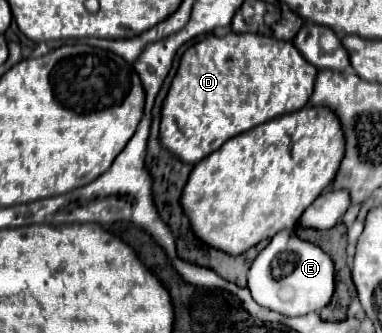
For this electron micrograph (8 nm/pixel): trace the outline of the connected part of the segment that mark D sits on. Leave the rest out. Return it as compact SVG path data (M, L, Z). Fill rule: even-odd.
M228 32L226 36L208 34L182 54L178 72L162 106L160 142L168 150L172 150L172 154L176 154L182 162L198 164L202 158L218 150L226 140L276 116L304 108L314 92L316 76L318 68L308 64L290 40L276 40L272 36L252 32Z

